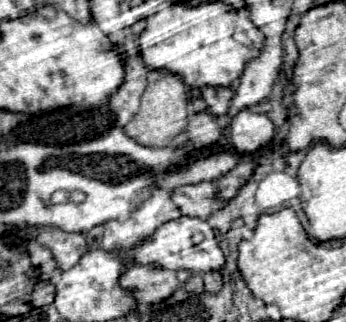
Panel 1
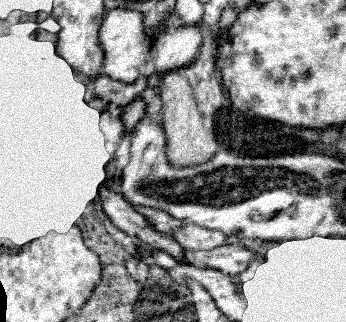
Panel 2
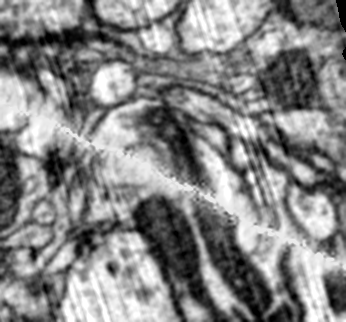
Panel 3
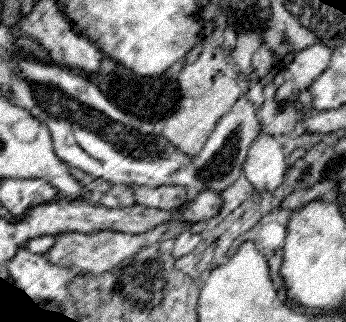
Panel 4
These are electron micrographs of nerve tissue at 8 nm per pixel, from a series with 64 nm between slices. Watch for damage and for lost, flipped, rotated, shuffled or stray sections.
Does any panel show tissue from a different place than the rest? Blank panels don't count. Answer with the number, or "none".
none

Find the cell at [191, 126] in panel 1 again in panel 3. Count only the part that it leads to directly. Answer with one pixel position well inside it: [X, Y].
[92, 114]

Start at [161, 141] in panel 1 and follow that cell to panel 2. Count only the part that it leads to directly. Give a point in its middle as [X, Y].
[190, 139]

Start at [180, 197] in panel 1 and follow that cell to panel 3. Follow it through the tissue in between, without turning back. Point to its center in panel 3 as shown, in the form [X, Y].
[216, 136]

